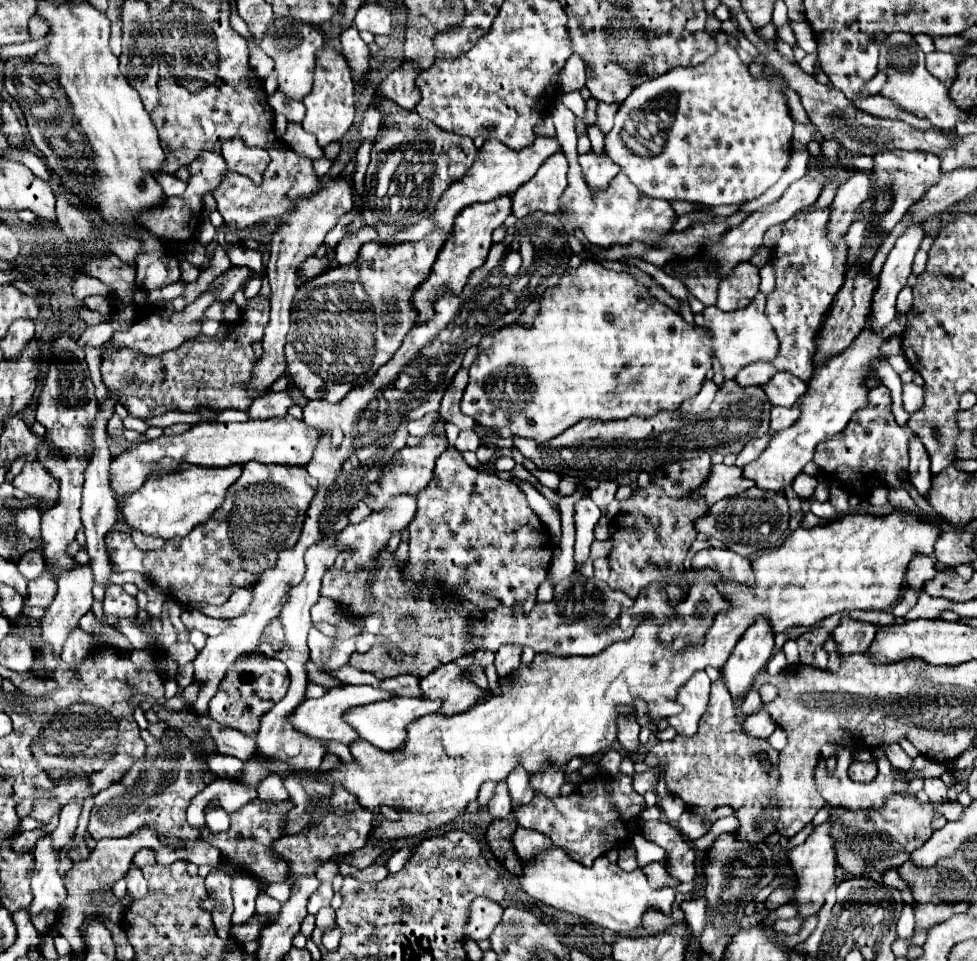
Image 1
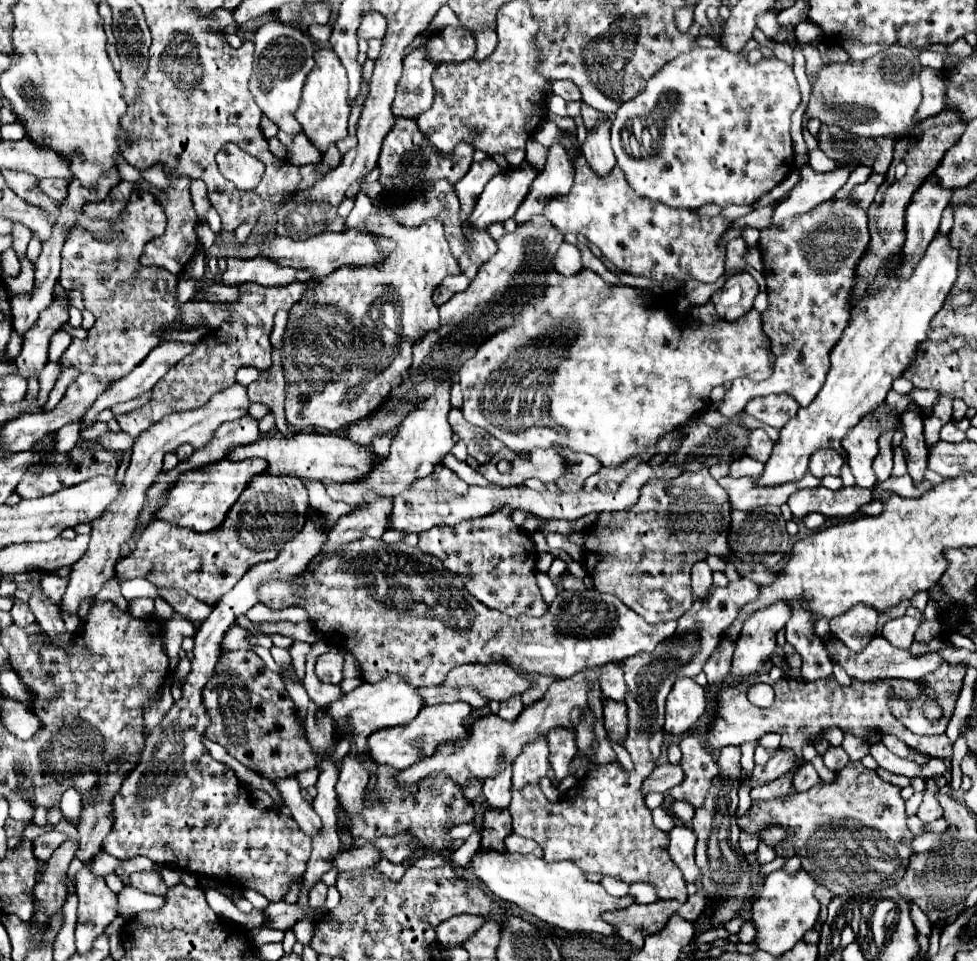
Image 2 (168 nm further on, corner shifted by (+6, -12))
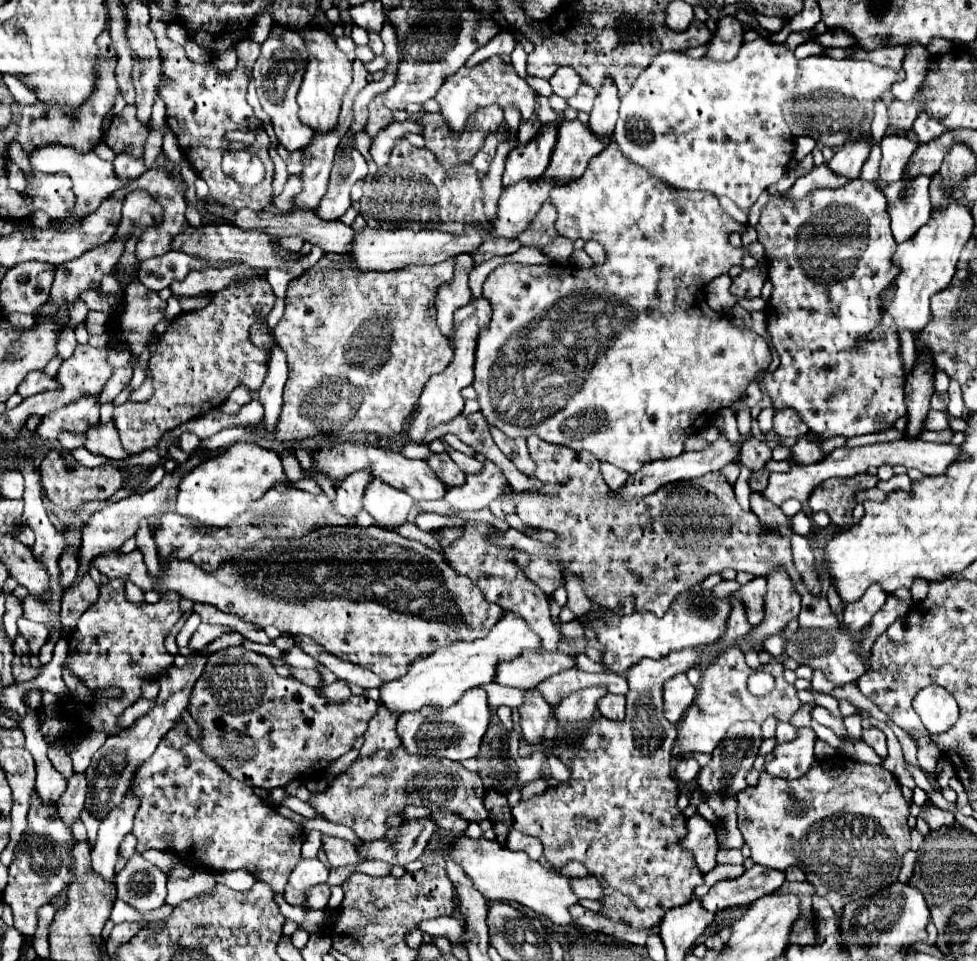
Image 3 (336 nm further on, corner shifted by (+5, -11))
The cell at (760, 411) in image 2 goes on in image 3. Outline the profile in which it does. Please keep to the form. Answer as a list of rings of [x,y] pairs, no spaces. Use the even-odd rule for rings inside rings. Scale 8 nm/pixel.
[[[777,412],[773,418],[773,430],[777,436],[803,436],[809,432],[807,424],[803,424],[803,420],[799,420],[799,416],[795,416],[795,412]]]

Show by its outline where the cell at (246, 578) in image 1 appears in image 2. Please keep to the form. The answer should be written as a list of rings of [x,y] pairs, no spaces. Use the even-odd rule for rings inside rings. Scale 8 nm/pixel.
[[[310,521],[302,527],[302,531],[288,543],[284,543],[280,555],[274,561],[254,565],[234,587],[230,593],[222,595],[220,601],[214,605],[208,619],[200,625],[198,633],[194,635],[194,659],[192,669],[182,685],[182,699],[174,703],[168,715],[160,721],[160,725],[152,731],[146,739],[146,747],[142,751],[142,759],[138,761],[136,769],[126,777],[122,783],[122,793],[116,793],[114,805],[118,811],[114,813],[114,823],[110,833],[106,835],[102,847],[106,853],[118,859],[132,859],[136,855],[146,855],[158,865],[174,865],[184,871],[206,875],[210,879],[222,879],[224,885],[238,885],[238,889],[254,889],[262,893],[270,901],[280,901],[290,887],[300,879],[306,869],[306,861],[310,857],[310,837],[298,829],[298,823],[280,813],[278,809],[258,809],[252,803],[250,793],[240,785],[234,771],[228,769],[224,763],[212,759],[208,749],[202,743],[202,737],[210,725],[210,715],[202,701],[202,689],[208,679],[214,675],[214,665],[220,659],[218,641],[222,641],[222,633],[236,621],[236,615],[246,613],[250,607],[258,603],[258,589],[260,583],[266,581],[292,581],[306,569],[306,561],[318,553],[318,545],[326,535],[326,529],[314,529]]]

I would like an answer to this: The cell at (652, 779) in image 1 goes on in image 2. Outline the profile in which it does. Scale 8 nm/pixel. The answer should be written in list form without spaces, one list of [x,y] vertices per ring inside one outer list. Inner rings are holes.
[[[672,763],[658,765],[654,773],[650,773],[642,783],[642,793],[652,793],[652,791],[668,793],[680,781],[682,781],[682,769],[678,769],[678,765],[672,765]]]

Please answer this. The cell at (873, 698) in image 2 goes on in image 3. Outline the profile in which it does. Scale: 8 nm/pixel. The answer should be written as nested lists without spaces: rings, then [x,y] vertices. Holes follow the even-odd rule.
[[[731,646],[723,650],[703,672],[697,698],[677,724],[677,740],[675,740],[673,756],[683,756],[689,752],[713,752],[719,740],[729,730],[729,726],[735,722],[755,720],[763,724],[769,714],[775,714],[781,722],[789,722],[789,718],[801,706],[797,698],[797,690],[789,682],[785,682],[783,666],[777,658],[771,660],[769,672],[775,676],[775,688],[767,696],[753,696],[747,690],[747,682],[745,682],[747,680],[745,676],[753,674],[753,668],[745,664],[745,652],[739,646]]]

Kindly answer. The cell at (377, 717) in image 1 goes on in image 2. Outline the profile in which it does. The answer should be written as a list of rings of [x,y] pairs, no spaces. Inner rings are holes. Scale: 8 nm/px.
[[[442,703],[442,705],[432,705],[420,709],[420,713],[406,725],[396,725],[396,727],[384,727],[374,731],[368,737],[368,755],[378,763],[378,765],[390,765],[394,769],[406,769],[418,757],[434,753],[434,749],[440,743],[446,741],[456,741],[458,737],[466,735],[466,717],[470,715],[472,707],[468,703]]]

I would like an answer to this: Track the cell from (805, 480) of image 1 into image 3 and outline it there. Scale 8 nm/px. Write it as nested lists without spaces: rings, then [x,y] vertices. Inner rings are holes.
[[[871,474],[825,480],[809,496],[809,506],[813,512],[819,512],[819,510],[827,512],[835,526],[847,528],[853,524],[853,508],[857,504],[855,492],[873,488],[877,482],[879,482],[879,478],[871,476]]]

